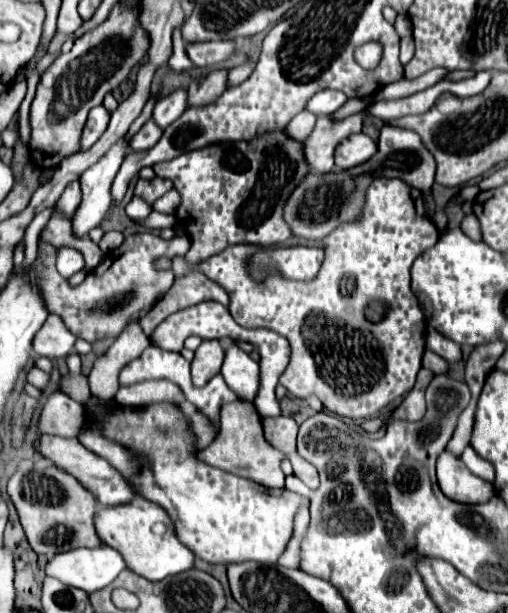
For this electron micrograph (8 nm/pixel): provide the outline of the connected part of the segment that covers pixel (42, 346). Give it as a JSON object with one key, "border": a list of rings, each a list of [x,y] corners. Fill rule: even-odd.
{"border":[[[50,315],[42,325],[42,329],[36,333],[34,353],[38,357],[62,359],[74,351],[74,343],[76,343],[76,337],[68,333],[62,319],[58,315]]]}

